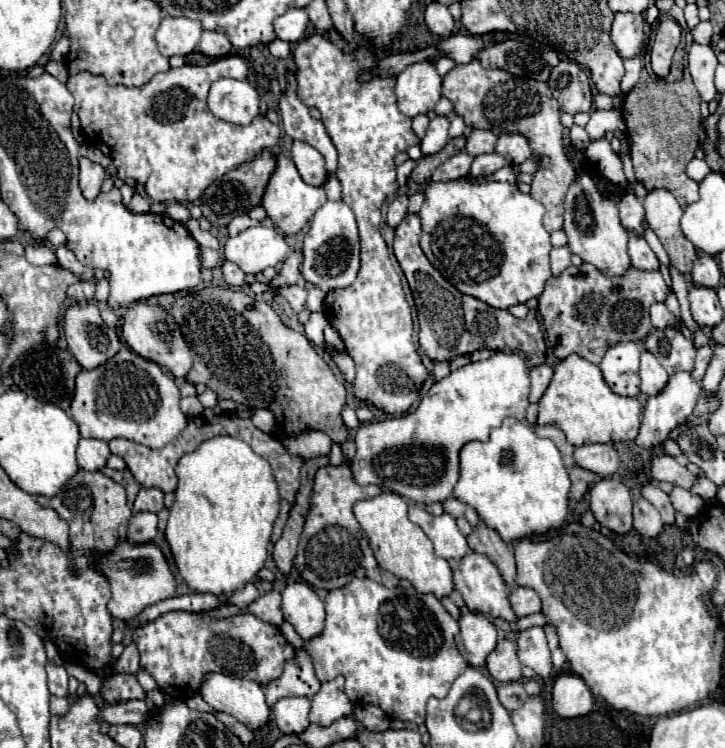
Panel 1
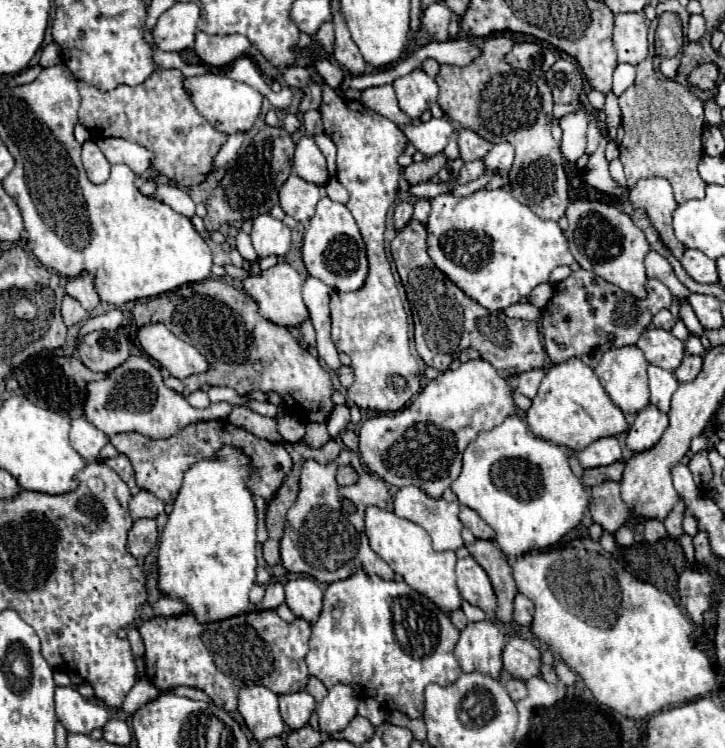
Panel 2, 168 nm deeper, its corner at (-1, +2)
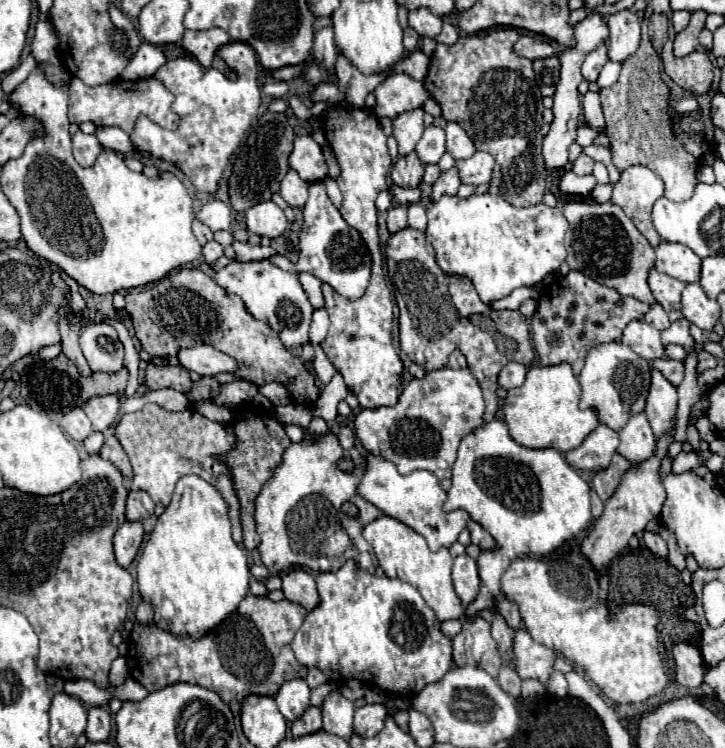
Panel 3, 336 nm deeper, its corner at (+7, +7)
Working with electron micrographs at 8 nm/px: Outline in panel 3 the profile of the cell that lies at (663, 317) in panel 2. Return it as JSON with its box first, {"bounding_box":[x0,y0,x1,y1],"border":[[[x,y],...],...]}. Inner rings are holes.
{"bounding_box":[644,303,670,331],"border":[[[654,303],[654,305],[652,305],[652,309],[644,315],[644,321],[646,321],[648,325],[652,325],[654,329],[658,329],[658,331],[664,331],[664,329],[670,327],[668,313],[662,309],[660,303]]]}

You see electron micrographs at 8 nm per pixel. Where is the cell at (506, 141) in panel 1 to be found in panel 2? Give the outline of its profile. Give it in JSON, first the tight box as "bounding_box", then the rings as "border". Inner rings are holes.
{"bounding_box":[484,144,512,176],"border":[[[496,144],[492,150],[484,156],[486,170],[494,170],[500,176],[504,176],[512,166],[512,146],[510,144]]]}

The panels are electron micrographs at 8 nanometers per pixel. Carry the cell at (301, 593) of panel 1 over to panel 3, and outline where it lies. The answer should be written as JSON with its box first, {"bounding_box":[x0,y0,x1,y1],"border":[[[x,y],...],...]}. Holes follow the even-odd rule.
{"bounding_box":[282,569,318,611],"border":[[[292,569],[282,575],[282,591],[288,601],[300,603],[306,611],[312,611],[318,603],[316,581],[310,573],[302,569]]]}

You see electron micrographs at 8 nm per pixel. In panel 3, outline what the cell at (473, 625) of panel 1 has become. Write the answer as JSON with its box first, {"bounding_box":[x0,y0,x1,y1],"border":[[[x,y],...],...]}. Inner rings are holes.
{"bounding_box":[452,617,502,677],"border":[[[482,617],[466,619],[462,631],[452,639],[454,643],[454,663],[456,665],[476,665],[488,675],[496,677],[502,665],[496,641],[490,635],[490,623]]]}

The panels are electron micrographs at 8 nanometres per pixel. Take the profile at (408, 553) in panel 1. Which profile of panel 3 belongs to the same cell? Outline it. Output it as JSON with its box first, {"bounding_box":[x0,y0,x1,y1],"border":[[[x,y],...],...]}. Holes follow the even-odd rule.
{"bounding_box":[362,515,464,621],"border":[[[380,515],[372,523],[368,523],[362,531],[362,537],[372,545],[384,573],[388,577],[398,577],[404,583],[410,583],[412,587],[416,587],[422,599],[426,601],[426,605],[434,609],[438,621],[464,617],[464,605],[452,587],[452,579],[450,579],[452,555],[448,553],[446,547],[442,547],[436,553],[430,551],[426,545],[426,539],[420,533],[412,531],[408,525],[388,515]]]}

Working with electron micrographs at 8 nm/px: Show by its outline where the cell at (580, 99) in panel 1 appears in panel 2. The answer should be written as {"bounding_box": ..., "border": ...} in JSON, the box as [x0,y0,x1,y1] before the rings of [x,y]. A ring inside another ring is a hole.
{"bounding_box":[546,58,582,104],"border":[[[558,58],[556,64],[546,72],[546,82],[552,88],[556,104],[572,104],[582,94],[582,76],[572,60]]]}

